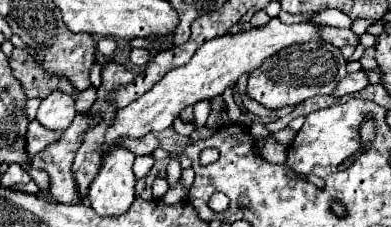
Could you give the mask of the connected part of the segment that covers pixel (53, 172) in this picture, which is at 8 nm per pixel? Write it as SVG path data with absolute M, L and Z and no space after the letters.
M77 114L67 130L63 130L61 138L55 144L43 148L43 152L31 158L31 166L45 170L51 176L51 196L63 204L79 204L79 192L75 186L75 178L71 174L71 164L75 152L79 150L85 132L101 122L101 116Z

